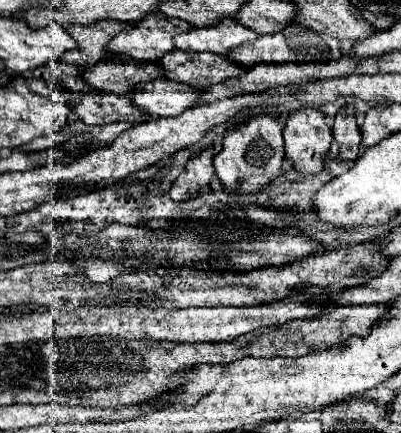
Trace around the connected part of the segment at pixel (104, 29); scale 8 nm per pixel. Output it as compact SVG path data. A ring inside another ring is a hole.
M96 21L94 25L66 25L68 35L78 43L78 47L74 51L66 51L60 61L76 67L100 61L102 57L106 57L108 41L126 27L126 23L118 21Z

